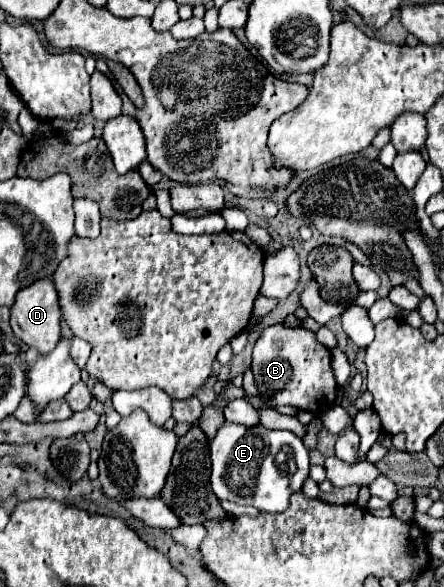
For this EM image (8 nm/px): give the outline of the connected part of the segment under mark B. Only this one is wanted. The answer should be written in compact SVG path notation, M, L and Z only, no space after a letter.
M272 325L264 329L254 345L252 371L260 399L268 409L290 405L320 417L336 403L338 383L332 371L332 353L326 345L316 341L316 335L310 329L290 329L284 325Z

